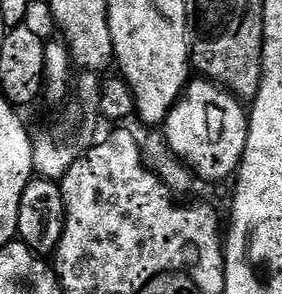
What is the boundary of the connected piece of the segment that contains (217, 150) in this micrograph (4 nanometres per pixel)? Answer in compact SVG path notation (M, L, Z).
M195 78L184 88L179 101L169 110L161 125L163 139L181 163L196 177L209 183L230 181L238 173L247 145L249 112L236 96L206 78Z

